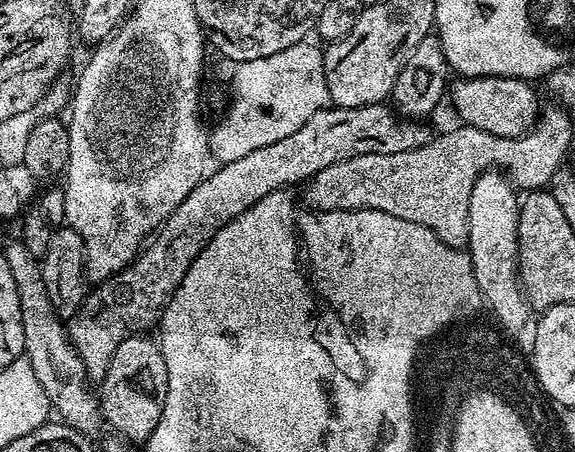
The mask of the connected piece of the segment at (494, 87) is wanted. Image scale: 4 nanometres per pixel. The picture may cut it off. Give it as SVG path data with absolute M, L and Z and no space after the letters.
M502 75L461 77L452 84L451 99L453 95L453 107L464 126L483 129L483 133L495 133L495 137L518 139L532 131L543 111L533 87L532 82Z

